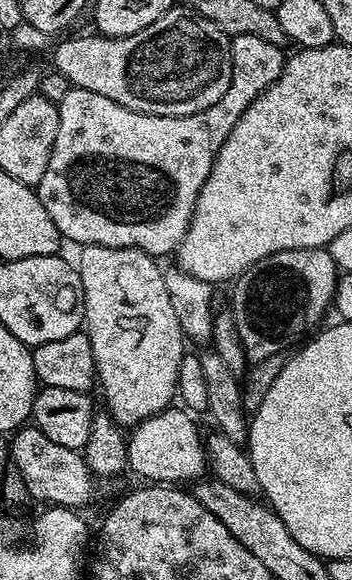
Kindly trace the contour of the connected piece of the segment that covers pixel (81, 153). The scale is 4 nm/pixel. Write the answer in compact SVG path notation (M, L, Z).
M257 34L232 36L230 41L231 81L229 82L229 90L225 90L223 98L213 106L209 106L209 110L201 110L197 114L189 114L188 116L154 116L144 112L134 112L117 102L113 102L113 98L105 98L88 88L72 86L69 94L65 94L65 98L58 104L59 125L57 126L57 138L53 142L53 150L49 154L49 166L45 170L45 178L41 178L41 182L37 186L41 206L45 206L45 210L49 210L49 218L53 218L53 226L57 226L59 235L64 241L72 240L75 246L96 244L97 246L113 246L114 248L140 248L142 252L147 252L156 258L164 258L163 256L169 255L170 252L172 255L178 249L179 243L183 241L185 234L189 230L189 222L195 209L195 203L209 178L215 155L219 153L221 146L229 138L233 126L237 126L241 114L245 114L248 106L265 89L273 86L273 82L277 82L277 78L283 72L285 52L283 52L284 49L280 45L273 42L265 42L265 38L257 38Z

